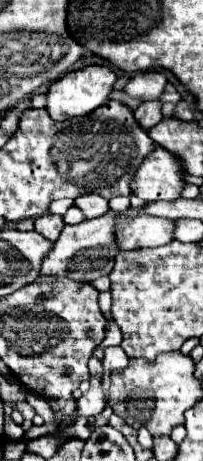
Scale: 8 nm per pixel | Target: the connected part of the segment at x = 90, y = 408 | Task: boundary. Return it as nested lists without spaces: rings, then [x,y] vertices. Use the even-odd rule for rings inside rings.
[[[91,376],[91,388],[87,392],[83,392],[83,396],[77,400],[77,412],[75,418],[85,416],[85,418],[93,418],[97,414],[103,412],[103,408],[107,406],[105,402],[105,392],[101,388],[101,378]]]

